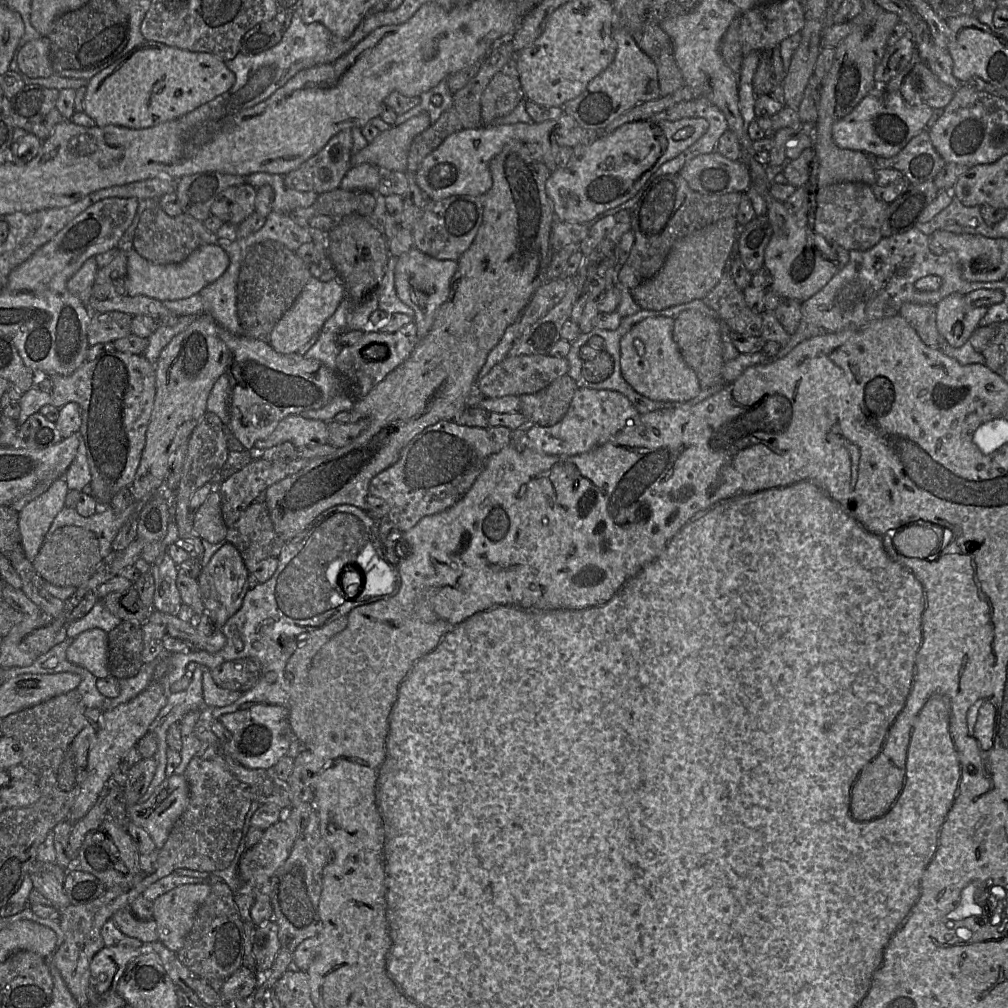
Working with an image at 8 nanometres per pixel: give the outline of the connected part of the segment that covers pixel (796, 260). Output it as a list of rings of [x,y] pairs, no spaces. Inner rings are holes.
[[[769,192],[764,195],[770,225],[771,238],[764,251],[763,266],[771,274],[770,289],[781,298],[792,298],[804,302],[821,290],[850,260],[849,251],[827,241],[809,226],[799,222],[789,213],[783,203],[773,198]]]

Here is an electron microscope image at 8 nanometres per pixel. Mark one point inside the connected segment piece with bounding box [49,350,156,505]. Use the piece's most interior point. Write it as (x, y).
(115, 392)

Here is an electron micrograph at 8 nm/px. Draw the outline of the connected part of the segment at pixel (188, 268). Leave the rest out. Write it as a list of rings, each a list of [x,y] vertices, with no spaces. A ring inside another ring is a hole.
[[[219,244],[200,246],[181,263],[159,265],[141,257],[133,248],[127,250],[127,296],[147,296],[159,301],[181,300],[198,294],[227,270],[230,260]]]

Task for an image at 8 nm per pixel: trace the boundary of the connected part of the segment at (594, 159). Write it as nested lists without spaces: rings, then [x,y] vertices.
[[[704,118],[678,121],[639,120],[625,123],[589,145],[573,147],[568,163],[550,173],[545,189],[553,203],[555,218],[588,223],[598,214],[633,198],[657,169],[694,144],[708,129]]]

